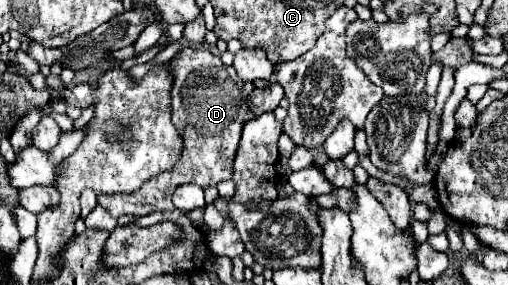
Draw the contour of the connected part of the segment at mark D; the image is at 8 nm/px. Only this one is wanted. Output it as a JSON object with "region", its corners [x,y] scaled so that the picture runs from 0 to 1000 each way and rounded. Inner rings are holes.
{"region":[[[362,165],[337,211],[341,214],[335,214],[335,253],[343,270],[335,323],[339,435],[346,442],[362,498],[358,547],[343,589],[295,625],[260,681],[193,681],[193,716],[209,744],[224,751],[224,765],[240,751],[283,758],[303,737],[339,737],[339,681],[350,653],[386,639],[390,653],[409,660],[425,653],[437,632],[449,632],[457,618],[457,582],[472,505],[476,449],[484,421],[504,414],[504,400],[488,372],[480,288],[465,267],[465,246],[457,232],[437,225],[433,196],[417,189],[413,175],[406,182],[398,168]],[[344,200],[350,211],[343,211]]]}

